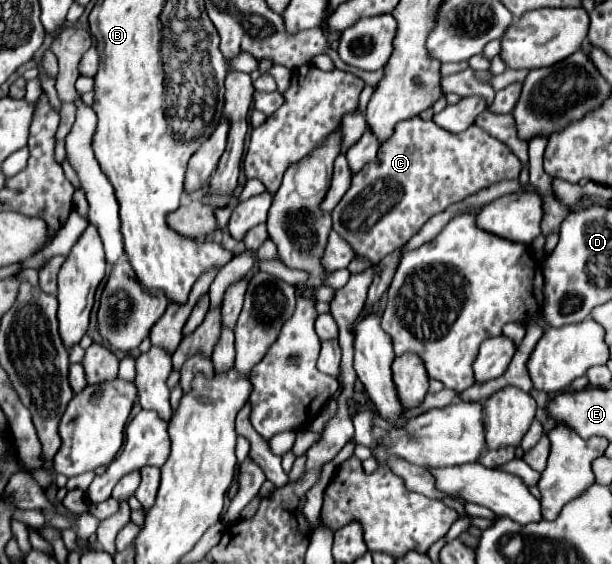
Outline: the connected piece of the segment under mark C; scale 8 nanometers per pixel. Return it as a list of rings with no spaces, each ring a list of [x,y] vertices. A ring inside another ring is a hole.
[[[415,115],[411,119],[405,119],[403,123],[397,123],[391,139],[381,143],[377,159],[367,163],[363,171],[353,175],[349,191],[331,213],[333,229],[347,243],[351,243],[359,257],[367,255],[367,259],[375,265],[391,251],[403,247],[431,215],[447,209],[457,201],[463,201],[465,197],[477,193],[483,187],[489,187],[491,183],[497,183],[501,179],[517,179],[519,173],[521,161],[511,153],[505,143],[491,137],[483,129],[471,125],[463,133],[449,133],[433,121],[423,121],[419,115]]]

